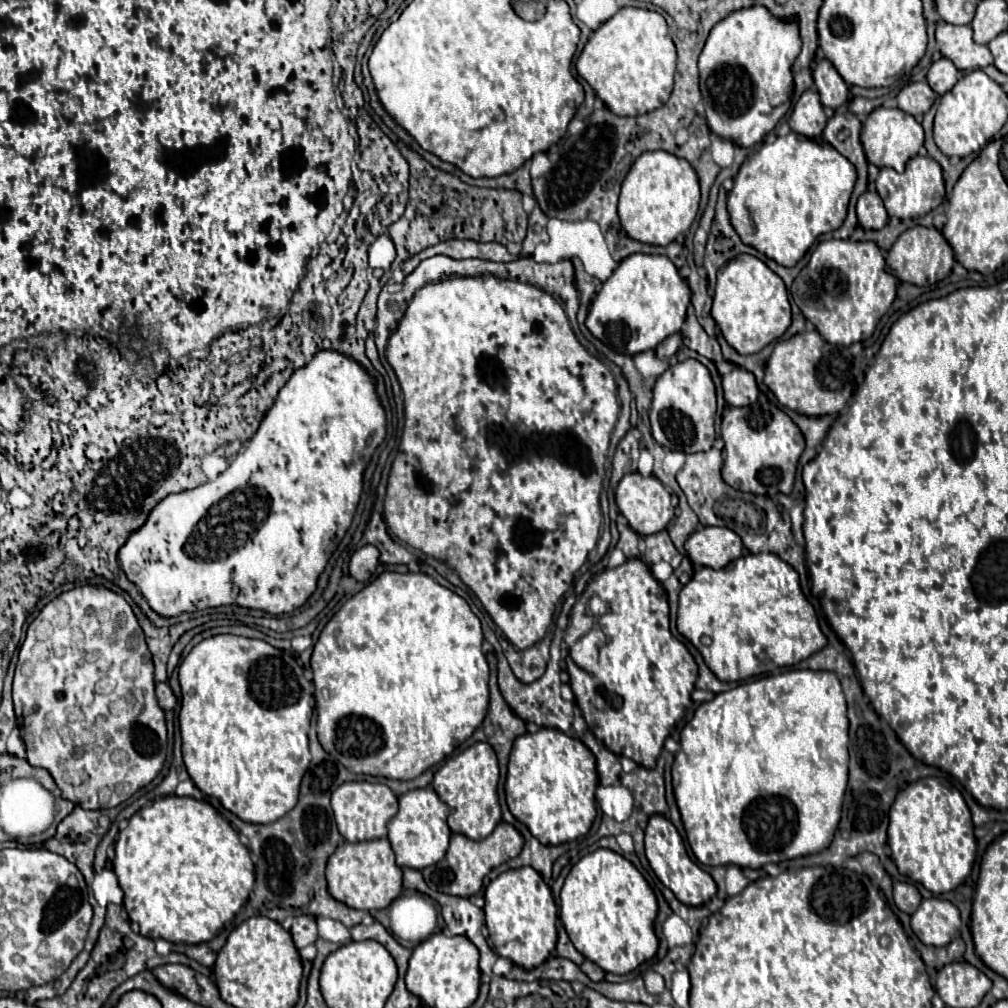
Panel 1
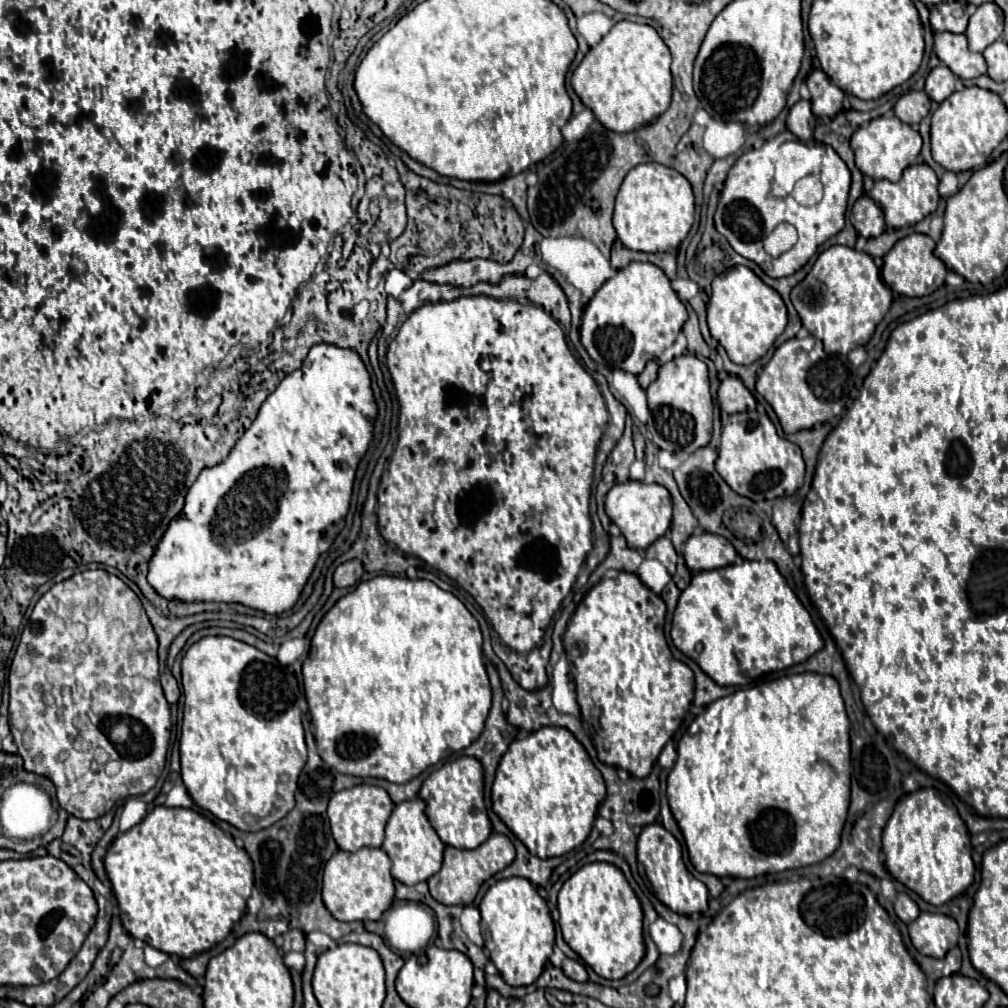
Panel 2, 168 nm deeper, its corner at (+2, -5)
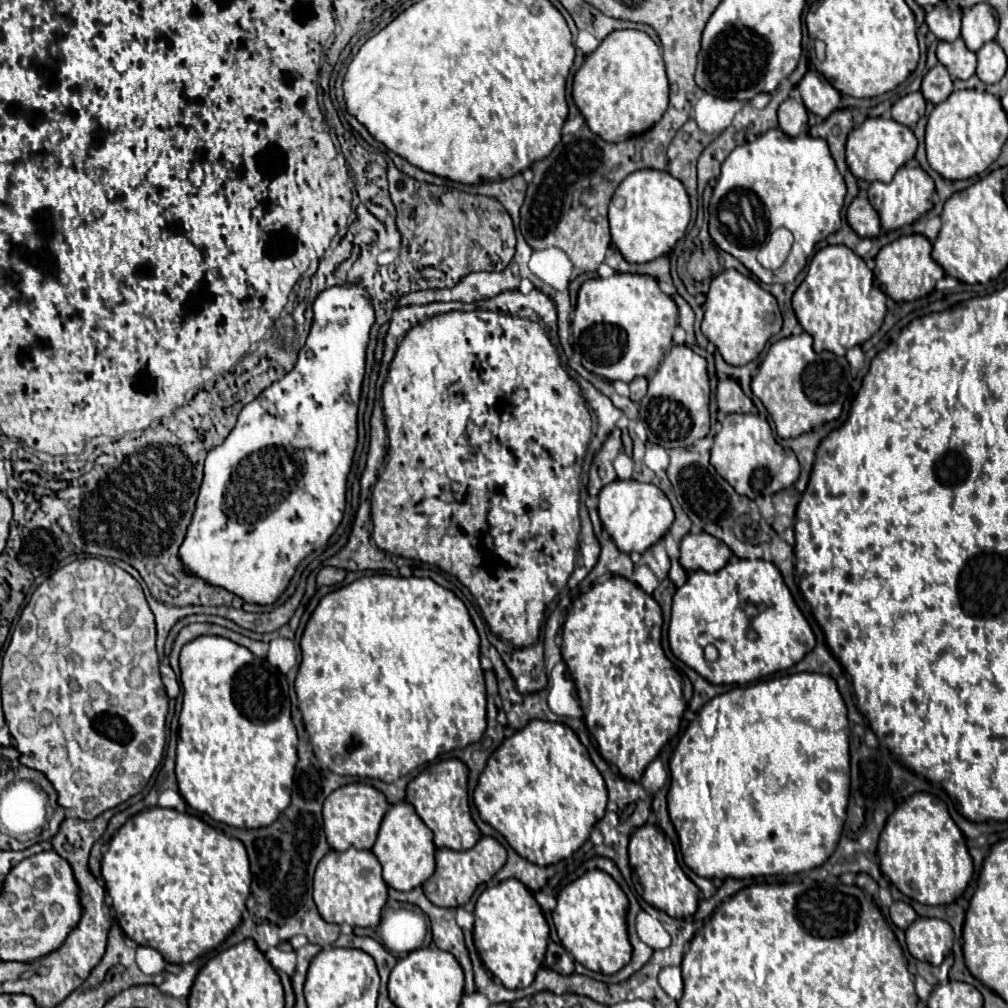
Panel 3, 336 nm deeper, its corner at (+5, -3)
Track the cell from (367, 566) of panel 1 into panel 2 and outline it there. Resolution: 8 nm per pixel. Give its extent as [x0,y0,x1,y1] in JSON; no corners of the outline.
[334,560,364,588]

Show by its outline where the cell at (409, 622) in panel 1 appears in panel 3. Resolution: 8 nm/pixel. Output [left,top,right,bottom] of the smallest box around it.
[295,574,485,782]

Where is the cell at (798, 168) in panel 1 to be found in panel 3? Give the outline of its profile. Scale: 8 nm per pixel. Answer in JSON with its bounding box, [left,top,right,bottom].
[709,128,845,284]

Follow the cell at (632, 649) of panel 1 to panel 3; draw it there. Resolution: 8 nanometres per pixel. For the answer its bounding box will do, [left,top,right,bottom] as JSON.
[561,576,693,782]

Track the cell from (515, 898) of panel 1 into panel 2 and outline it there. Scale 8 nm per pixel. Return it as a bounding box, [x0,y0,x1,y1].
[480,878,554,986]

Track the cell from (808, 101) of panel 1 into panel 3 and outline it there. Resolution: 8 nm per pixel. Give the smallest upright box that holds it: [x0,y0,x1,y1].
[779,98,807,136]

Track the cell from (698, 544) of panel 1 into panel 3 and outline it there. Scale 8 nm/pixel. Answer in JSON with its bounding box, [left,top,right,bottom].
[681,532,729,572]

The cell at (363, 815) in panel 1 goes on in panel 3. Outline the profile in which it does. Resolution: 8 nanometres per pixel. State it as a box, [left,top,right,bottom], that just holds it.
[323,782,389,852]

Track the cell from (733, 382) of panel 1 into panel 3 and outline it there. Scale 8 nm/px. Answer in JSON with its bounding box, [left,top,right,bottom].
[717,378,753,414]

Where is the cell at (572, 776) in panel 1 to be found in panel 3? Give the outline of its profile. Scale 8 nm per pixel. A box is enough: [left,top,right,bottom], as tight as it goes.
[473,720,605,866]

